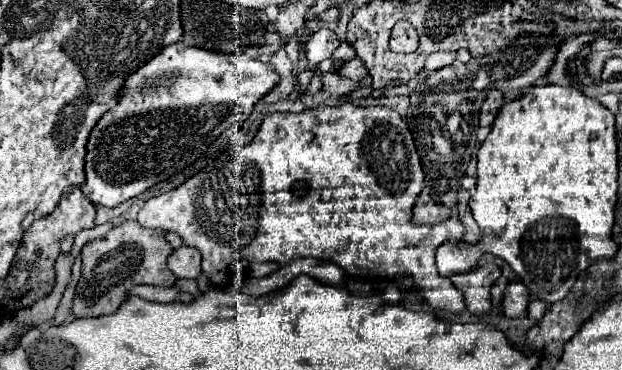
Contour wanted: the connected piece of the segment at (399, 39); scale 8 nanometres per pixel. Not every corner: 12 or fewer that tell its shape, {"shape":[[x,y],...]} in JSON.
{"shape":[[408,21],[395,24],[393,52],[413,52],[419,36]]}

